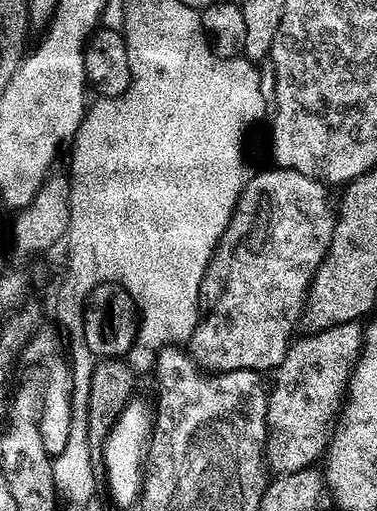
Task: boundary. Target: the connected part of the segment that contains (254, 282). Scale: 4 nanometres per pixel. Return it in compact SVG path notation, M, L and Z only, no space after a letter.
M270 166L270 171L261 171L258 175L250 174L245 180L245 188L237 199L231 221L216 250L213 251L213 260L205 270L205 277L201 282L201 314L193 330L193 335L187 340L187 350L197 361L198 368L209 373L219 371L259 371L272 372L283 361L291 340L294 338L297 323L302 322L305 309L305 300L309 298L309 287L313 284L313 275L323 260L327 249L331 245L331 237L335 233L337 216L334 204L329 204L330 188L319 179L312 179L298 171L292 171L289 167Z

